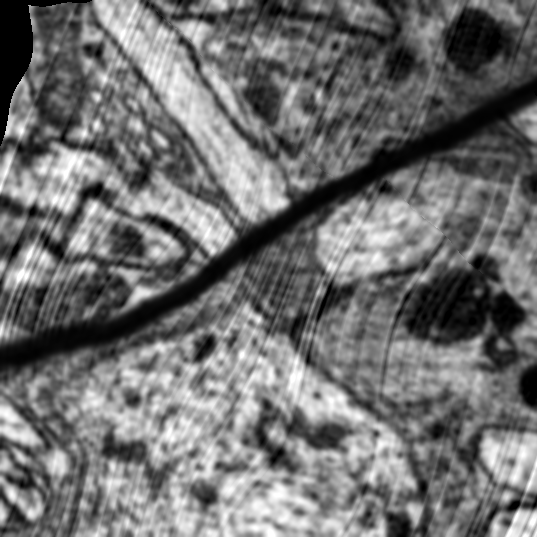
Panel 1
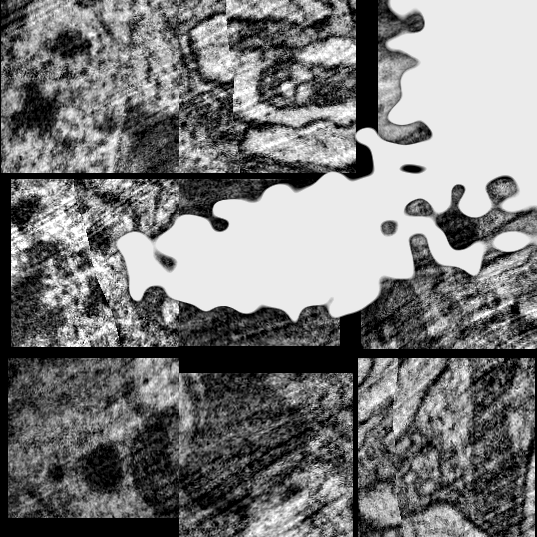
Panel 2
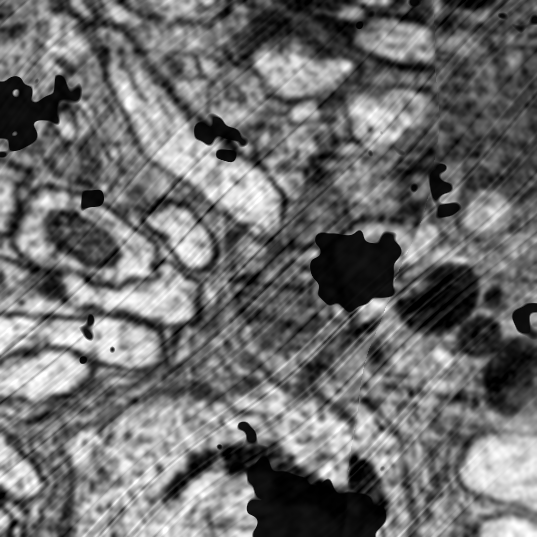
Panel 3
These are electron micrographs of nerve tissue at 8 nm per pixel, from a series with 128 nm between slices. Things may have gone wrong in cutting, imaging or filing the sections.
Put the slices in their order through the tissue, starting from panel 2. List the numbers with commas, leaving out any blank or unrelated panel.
2, 1, 3

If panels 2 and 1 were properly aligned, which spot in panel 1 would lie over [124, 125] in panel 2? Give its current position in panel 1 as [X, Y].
[214, 508]

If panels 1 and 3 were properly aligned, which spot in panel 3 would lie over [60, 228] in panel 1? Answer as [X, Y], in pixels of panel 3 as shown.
[32, 241]

